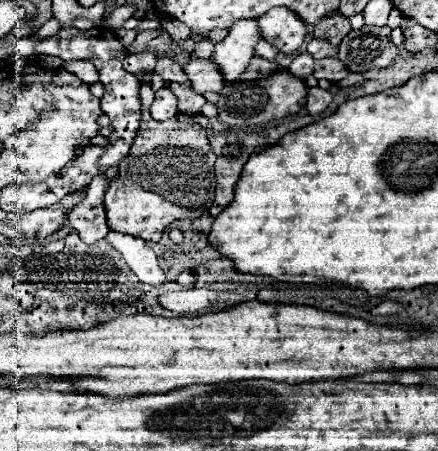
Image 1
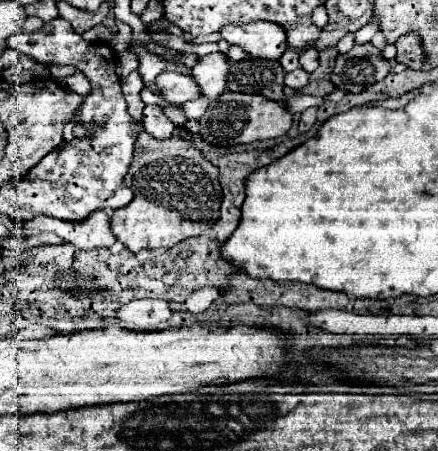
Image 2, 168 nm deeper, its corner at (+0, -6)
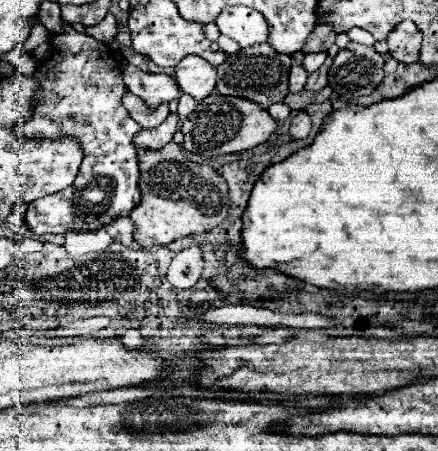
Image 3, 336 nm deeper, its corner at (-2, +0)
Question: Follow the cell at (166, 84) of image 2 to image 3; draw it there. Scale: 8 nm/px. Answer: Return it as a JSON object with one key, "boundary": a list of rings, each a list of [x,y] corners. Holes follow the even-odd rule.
{"boundary":[[[126,64],[122,68],[124,84],[130,92],[138,94],[148,106],[158,106],[160,102],[170,102],[180,98],[180,88],[176,88],[176,78],[168,76],[164,72],[152,74],[144,72],[132,64]]]}

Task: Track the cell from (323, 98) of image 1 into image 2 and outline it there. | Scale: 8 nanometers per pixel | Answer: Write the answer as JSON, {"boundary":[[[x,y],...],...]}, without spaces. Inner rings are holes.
{"boundary":[[[308,108],[308,110],[304,110],[302,116],[300,116],[300,122],[298,122],[298,130],[300,130],[300,134],[308,132],[308,130],[314,126],[314,122],[316,122],[316,108]]]}

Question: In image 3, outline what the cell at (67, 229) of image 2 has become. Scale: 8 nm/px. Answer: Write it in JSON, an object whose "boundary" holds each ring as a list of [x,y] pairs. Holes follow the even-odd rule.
{"boundary":[[[118,216],[116,220],[112,220],[112,224],[108,224],[106,232],[116,240],[116,242],[122,242],[126,246],[132,244],[132,232],[134,232],[134,224],[128,216]]]}

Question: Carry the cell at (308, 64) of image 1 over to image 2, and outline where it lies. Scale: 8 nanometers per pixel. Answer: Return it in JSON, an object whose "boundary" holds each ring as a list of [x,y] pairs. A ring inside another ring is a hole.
{"boundary":[[[296,68],[296,70],[286,74],[284,82],[286,82],[286,86],[298,90],[298,88],[304,88],[308,84],[308,80],[310,80],[310,74],[306,70],[302,70],[302,68]]]}

